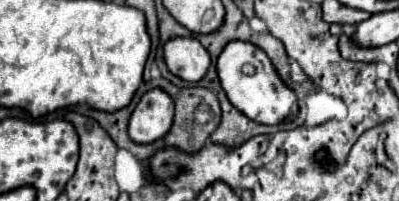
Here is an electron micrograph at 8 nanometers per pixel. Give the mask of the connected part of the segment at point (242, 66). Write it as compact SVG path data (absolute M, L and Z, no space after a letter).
M232 41L220 53L216 69L218 69L220 83L230 99L230 103L234 103L234 107L238 107L238 111L242 111L248 119L264 123L264 125L278 125L278 123L286 121L288 117L292 117L292 119L298 117L296 93L284 85L284 81L278 77L274 65L272 65L272 61L260 47L256 47L252 43L244 43L244 41Z

